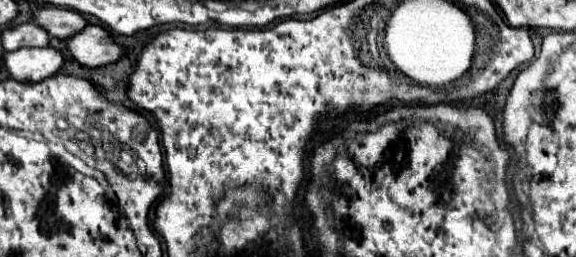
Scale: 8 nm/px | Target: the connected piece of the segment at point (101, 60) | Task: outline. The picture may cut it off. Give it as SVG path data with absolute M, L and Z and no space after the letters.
M87 26L83 32L75 34L75 38L67 40L71 56L89 68L107 66L125 56L125 50L115 44L109 30L103 26Z

